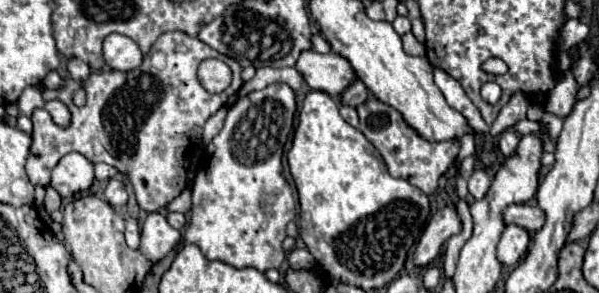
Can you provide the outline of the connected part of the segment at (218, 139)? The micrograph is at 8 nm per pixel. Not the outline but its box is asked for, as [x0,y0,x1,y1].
[185,83,297,271]

